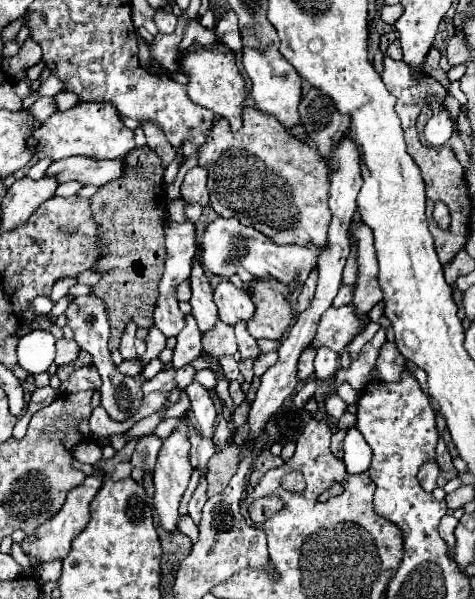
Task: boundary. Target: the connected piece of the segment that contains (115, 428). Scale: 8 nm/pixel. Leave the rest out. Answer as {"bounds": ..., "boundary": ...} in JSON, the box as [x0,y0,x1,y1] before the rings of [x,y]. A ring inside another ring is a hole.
{"bounds":[90,407,134,437],"boundary":[[[98,407],[92,411],[92,417],[90,417],[90,429],[100,435],[100,437],[110,437],[110,435],[116,435],[116,433],[124,433],[128,431],[130,427],[134,427],[134,423],[130,421],[124,421],[124,423],[118,423],[114,419],[110,419],[110,415],[106,415],[104,407]]]}

